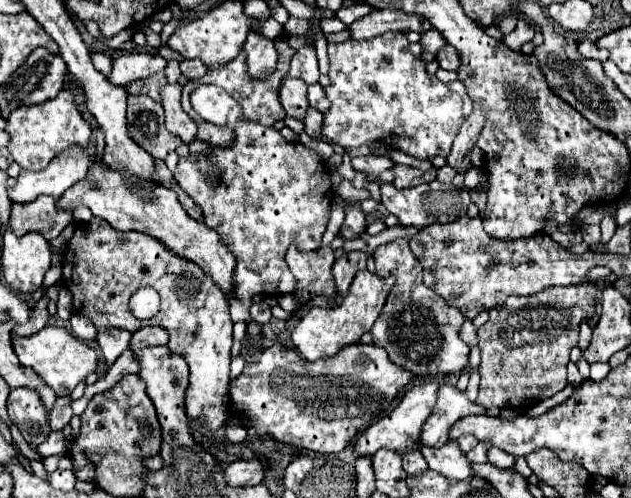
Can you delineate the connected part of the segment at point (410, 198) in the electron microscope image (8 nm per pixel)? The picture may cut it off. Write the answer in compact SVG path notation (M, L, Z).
M376 179L376 183L380 185L380 191L382 191L382 205L392 215L398 217L400 225L426 227L432 223L448 223L466 215L466 209L470 205L470 193L462 189L462 195L460 195L460 189L454 187L452 183L432 181L432 183L412 187L412 189L402 189L402 191L398 191L392 183L380 183L380 179Z

